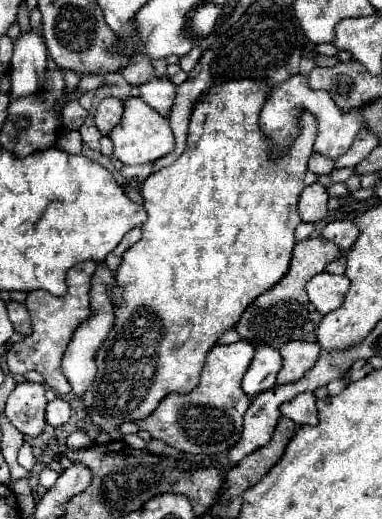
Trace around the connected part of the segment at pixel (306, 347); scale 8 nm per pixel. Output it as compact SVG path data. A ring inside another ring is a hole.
M287 342L279 346L279 354L283 358L283 366L277 374L277 384L287 384L299 380L317 360L321 346L317 342Z

